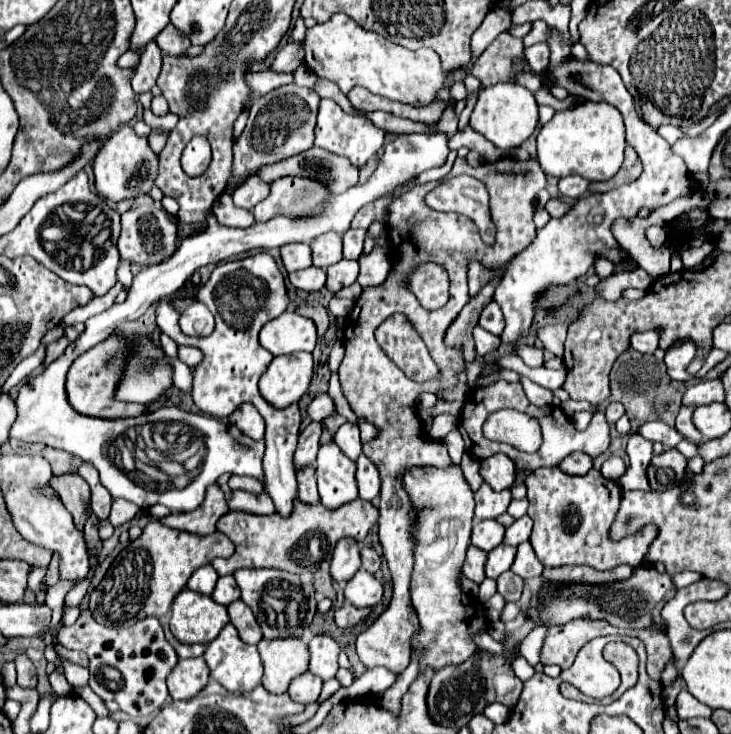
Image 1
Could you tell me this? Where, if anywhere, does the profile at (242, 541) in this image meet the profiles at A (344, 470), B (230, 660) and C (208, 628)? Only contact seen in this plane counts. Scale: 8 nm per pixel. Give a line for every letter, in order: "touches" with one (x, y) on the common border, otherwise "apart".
A: touches (338, 506)
B: apart
C: apart

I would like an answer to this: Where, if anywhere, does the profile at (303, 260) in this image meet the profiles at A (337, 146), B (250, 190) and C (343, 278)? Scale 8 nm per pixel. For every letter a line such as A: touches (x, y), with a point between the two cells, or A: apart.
A: apart
B: apart
C: apart

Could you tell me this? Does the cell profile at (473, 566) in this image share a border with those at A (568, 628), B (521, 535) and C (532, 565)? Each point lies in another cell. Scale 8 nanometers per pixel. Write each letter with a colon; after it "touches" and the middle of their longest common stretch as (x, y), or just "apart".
A: apart
B: apart
C: apart

